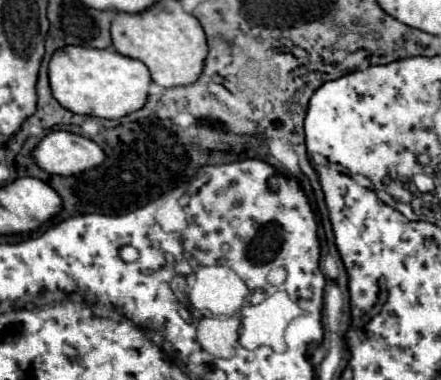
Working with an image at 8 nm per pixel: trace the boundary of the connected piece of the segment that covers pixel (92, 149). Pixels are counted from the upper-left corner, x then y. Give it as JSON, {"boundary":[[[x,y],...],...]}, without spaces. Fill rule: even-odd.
{"boundary":[[[64,130],[48,134],[34,148],[32,156],[42,170],[58,176],[76,176],[106,160],[104,150],[96,142]]]}

